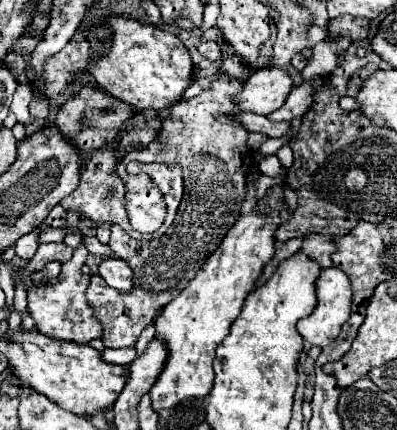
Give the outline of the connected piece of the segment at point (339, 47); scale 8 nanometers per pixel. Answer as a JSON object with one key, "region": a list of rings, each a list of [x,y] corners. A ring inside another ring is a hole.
{"region":[[[328,37],[312,48],[312,57],[301,71],[303,78],[310,81],[315,76],[325,76],[332,73],[338,66],[338,55],[344,54],[351,44],[349,37],[330,40]]]}

